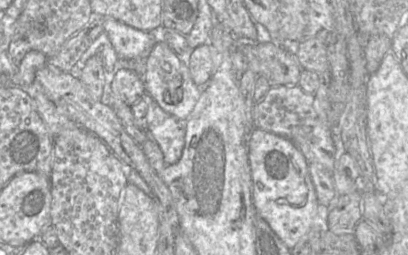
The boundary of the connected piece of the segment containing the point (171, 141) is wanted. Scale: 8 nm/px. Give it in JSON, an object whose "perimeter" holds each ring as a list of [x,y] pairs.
{"perimeter":[[[149,94],[142,98],[149,103],[146,128],[149,137],[161,148],[167,165],[178,162],[185,145],[185,121],[165,112]]]}

